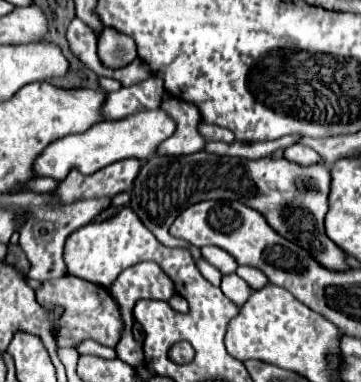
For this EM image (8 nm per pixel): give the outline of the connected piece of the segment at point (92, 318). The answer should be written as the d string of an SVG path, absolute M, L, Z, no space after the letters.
M63 275L59 279L43 281L41 287L35 291L35 297L37 297L37 293L41 293L39 303L45 309L55 309L55 307L63 309L61 317L53 325L53 333L55 333L59 347L75 347L75 343L79 343L83 339L93 339L105 347L117 345L123 323L121 323L119 309L105 287L89 283L89 281L73 277L73 275Z

